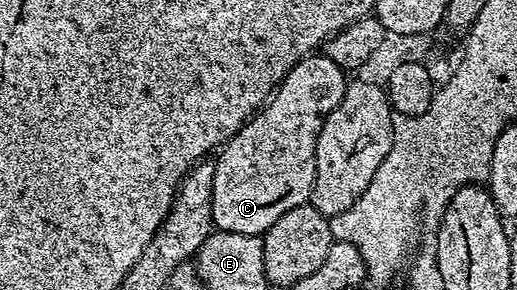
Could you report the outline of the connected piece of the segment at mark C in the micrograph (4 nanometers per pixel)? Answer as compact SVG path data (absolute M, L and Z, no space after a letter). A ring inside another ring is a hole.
M309 55L301 59L263 109L219 150L212 188L212 224L222 233L262 235L286 211L309 204L316 178L316 148L324 121L344 94L346 70L334 59Z

